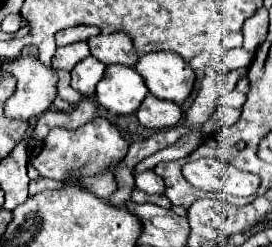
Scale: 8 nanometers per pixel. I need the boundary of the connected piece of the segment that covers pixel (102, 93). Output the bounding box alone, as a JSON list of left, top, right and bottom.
[97,66,149,114]

